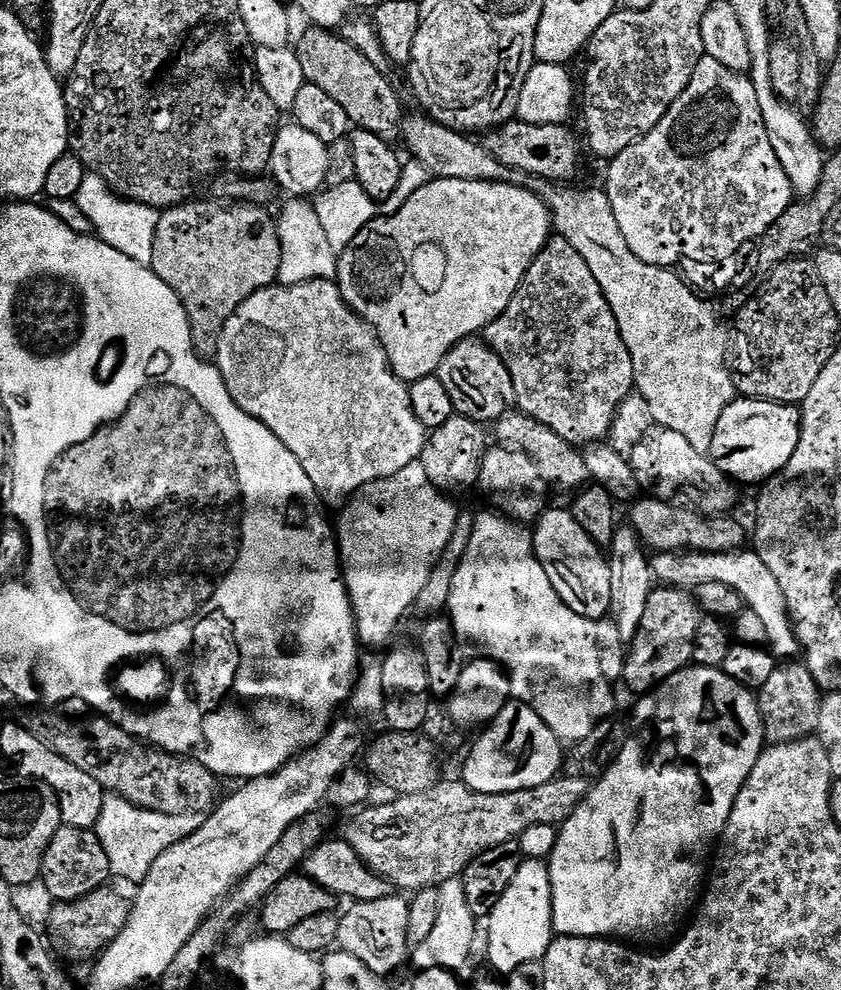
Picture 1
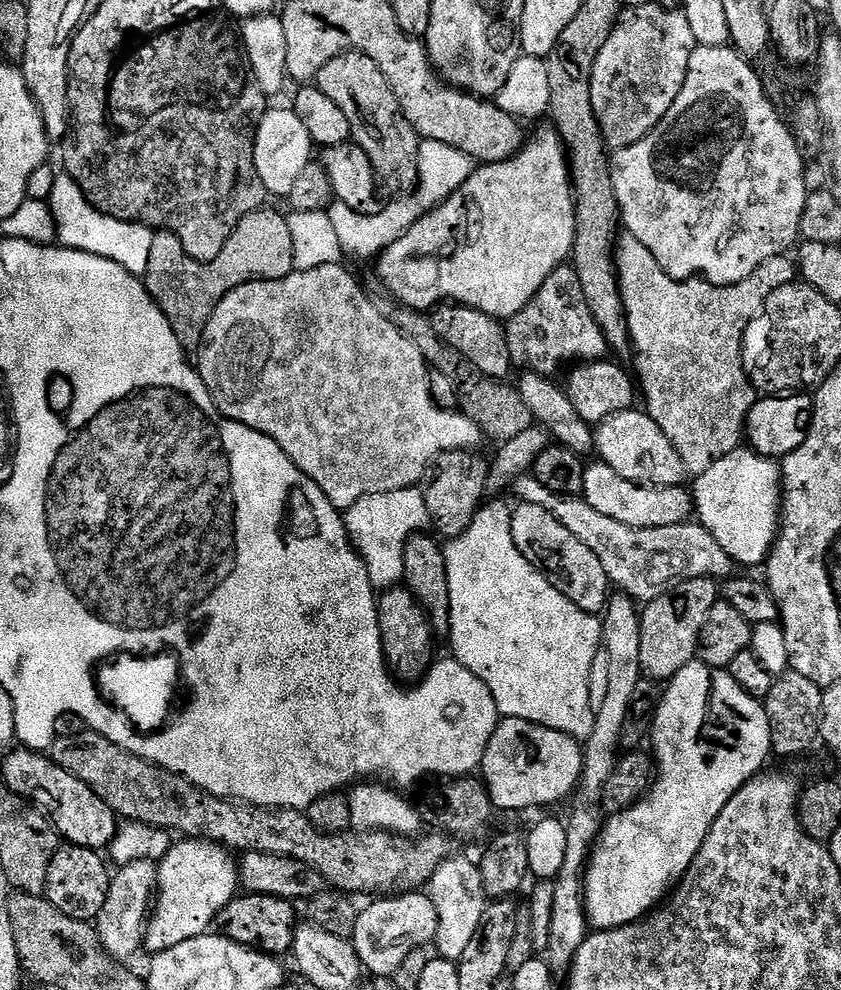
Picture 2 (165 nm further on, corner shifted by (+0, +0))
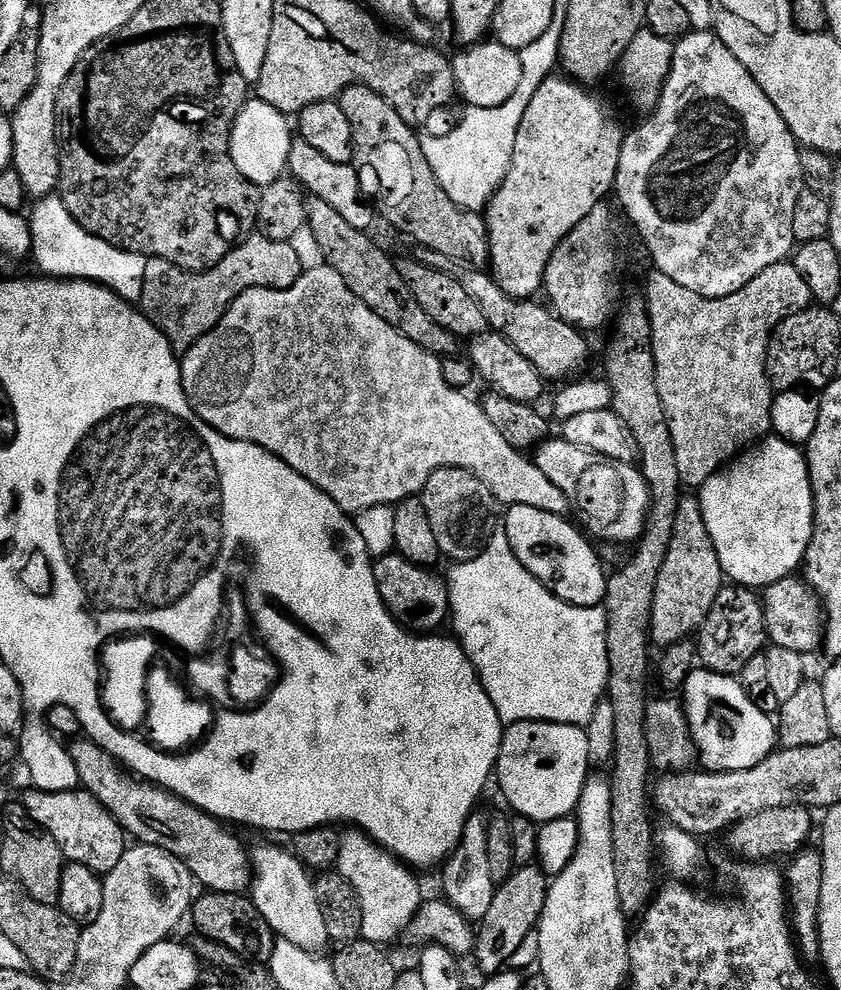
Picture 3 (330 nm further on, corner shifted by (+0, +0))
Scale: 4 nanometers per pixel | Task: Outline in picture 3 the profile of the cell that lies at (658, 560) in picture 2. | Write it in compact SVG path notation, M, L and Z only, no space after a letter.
M325 266L307 269L298 278L298 282L294 282L294 286L282 290L251 288L243 292L232 303L230 310L226 310L222 322L218 322L218 326L214 326L214 330L202 337L191 350L183 353L180 373L184 393L188 395L188 401L200 419L226 438L257 444L270 454L280 457L294 470L298 470L302 478L314 482L318 490L325 492L339 508L349 514L367 514L371 508L395 506L401 500L423 493L430 474L439 468L461 468L472 472L504 506L534 506L534 510L546 510L546 514L555 516L564 516L569 511L566 494L562 494L562 490L558 490L558 486L554 486L554 482L550 482L550 478L538 470L535 459L528 457L527 460L524 457L527 455L521 449L510 446L510 442L502 438L498 426L486 418L483 403L479 399L471 400L467 391L447 384L443 377L441 357L422 350L422 346L410 342L410 338L394 330L394 326L378 318L378 314L374 314L374 310L370 310L370 306L363 304L354 290L346 286L346 278L342 278L342 274L333 268Z

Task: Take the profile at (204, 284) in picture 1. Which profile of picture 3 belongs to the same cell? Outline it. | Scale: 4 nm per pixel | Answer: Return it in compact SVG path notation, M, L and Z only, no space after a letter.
M253 234L236 245L236 249L222 262L204 272L187 272L174 262L153 256L146 262L146 278L142 282L142 296L138 303L141 312L161 332L177 353L191 350L206 334L222 322L226 310L243 292L251 288L282 290L294 286L305 272L294 246L286 240L272 240L263 234Z

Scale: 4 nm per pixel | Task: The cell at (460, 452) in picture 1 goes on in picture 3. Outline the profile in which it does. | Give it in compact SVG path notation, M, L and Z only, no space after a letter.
M439 468L430 474L422 499L430 526L440 547L441 557L452 562L463 562L478 558L488 545L488 538L494 531L492 519L496 516L498 501L492 491L472 472L461 468Z

